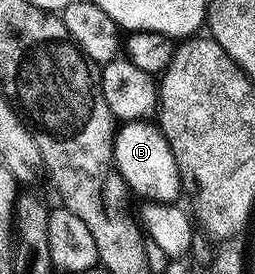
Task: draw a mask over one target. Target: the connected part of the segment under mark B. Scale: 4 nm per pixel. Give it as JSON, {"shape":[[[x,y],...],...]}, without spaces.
{"shape":[[[128,120],[118,125],[115,134],[115,169],[136,197],[156,204],[174,204],[184,191],[177,161],[158,123],[151,120]]]}

